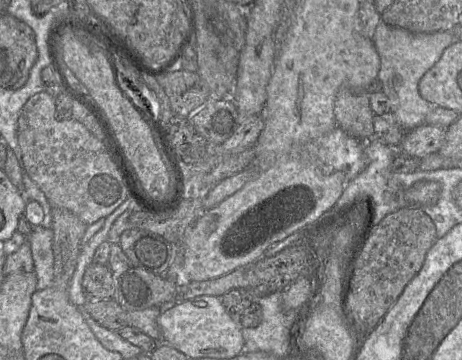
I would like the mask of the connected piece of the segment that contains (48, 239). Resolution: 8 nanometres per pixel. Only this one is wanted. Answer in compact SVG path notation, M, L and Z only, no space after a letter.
M33 226L29 235L24 235L31 247L37 289L43 290L53 283L53 231L50 227Z

